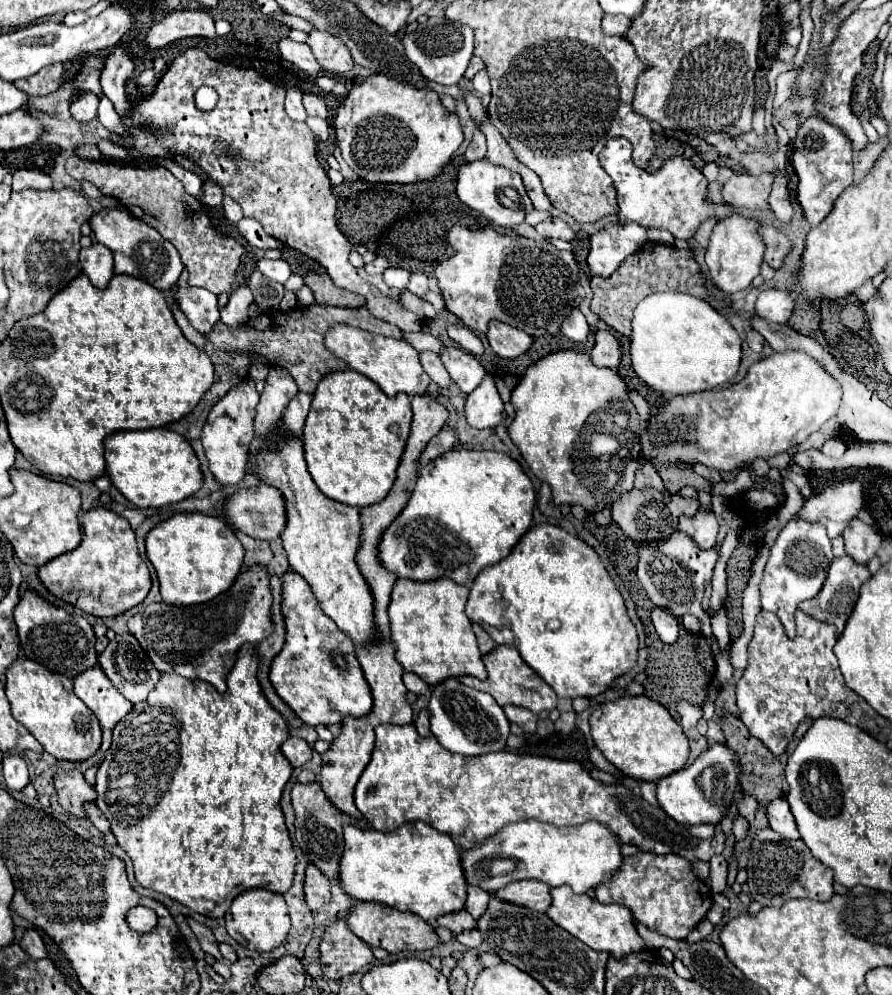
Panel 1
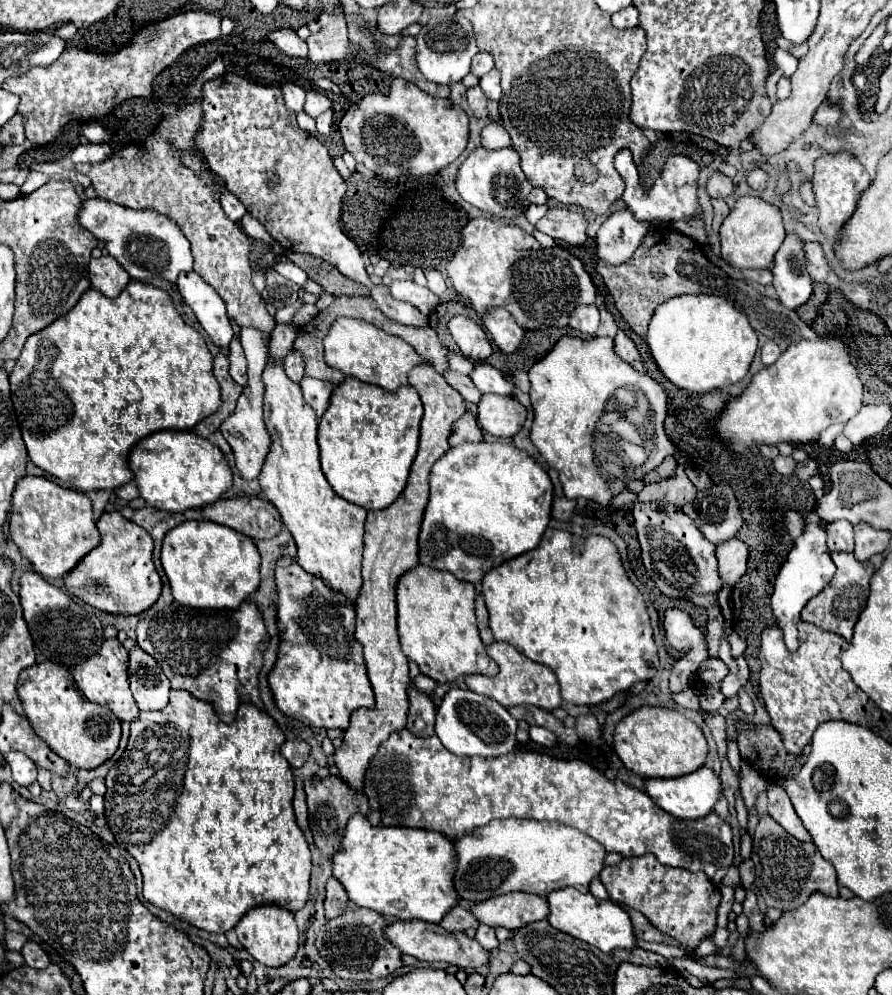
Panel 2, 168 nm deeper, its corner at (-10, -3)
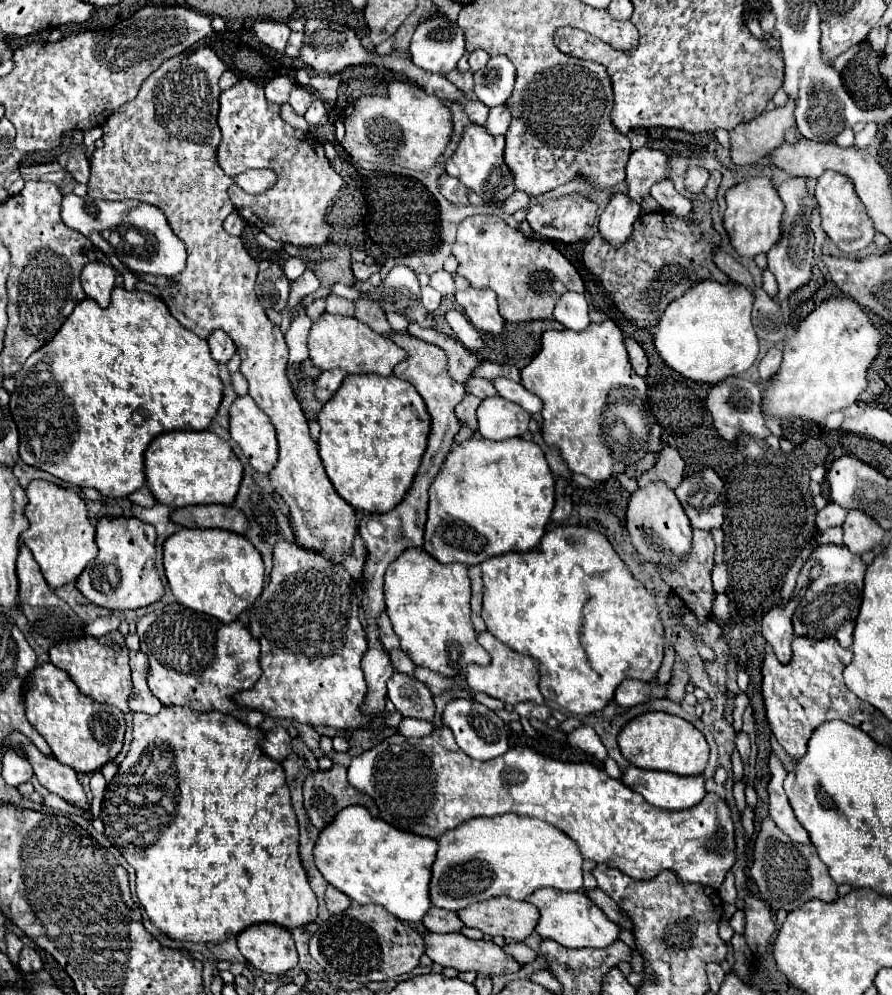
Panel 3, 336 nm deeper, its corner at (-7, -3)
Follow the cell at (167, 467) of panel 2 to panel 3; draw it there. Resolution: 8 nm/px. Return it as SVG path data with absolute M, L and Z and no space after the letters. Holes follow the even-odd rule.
M165 432L145 452L145 474L157 502L169 508L191 504L231 506L243 480L243 462L215 432Z

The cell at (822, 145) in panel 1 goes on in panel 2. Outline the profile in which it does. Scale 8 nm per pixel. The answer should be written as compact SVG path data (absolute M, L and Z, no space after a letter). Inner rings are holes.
M836 152L836 154L824 154L814 162L814 198L816 198L816 208L820 210L818 226L826 236L836 238L838 230L842 228L842 222L846 222L860 198L860 192L870 186L870 176L866 170L862 170L862 164L854 158L854 154Z

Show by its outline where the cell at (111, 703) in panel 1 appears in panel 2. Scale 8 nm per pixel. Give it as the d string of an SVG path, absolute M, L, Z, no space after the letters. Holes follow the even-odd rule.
M112 638L112 640L104 640L98 654L84 660L82 664L70 666L70 672L74 676L76 686L84 692L84 696L90 702L100 704L100 706L108 706L122 722L132 722L140 710L138 710L136 700L132 698L132 692L128 688L126 666L128 666L128 650L122 648L122 644L116 638Z

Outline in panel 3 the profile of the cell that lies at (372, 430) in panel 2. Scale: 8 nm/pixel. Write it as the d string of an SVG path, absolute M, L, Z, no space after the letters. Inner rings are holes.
M351 374L319 412L319 426L319 456L337 494L355 510L381 514L393 510L411 488L427 450L431 416L421 394L417 394L415 386L407 384L405 380L397 376L383 378L379 374Z

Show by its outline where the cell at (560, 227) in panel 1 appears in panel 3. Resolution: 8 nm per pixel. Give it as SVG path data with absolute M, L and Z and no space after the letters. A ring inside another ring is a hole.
M567 194L527 210L527 222L541 238L579 242L591 230L597 216L597 204L581 194Z

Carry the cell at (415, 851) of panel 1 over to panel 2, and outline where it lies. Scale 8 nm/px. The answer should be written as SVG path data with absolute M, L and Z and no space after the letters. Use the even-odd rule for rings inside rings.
M354 814L346 826L340 852L332 858L332 874L348 892L350 902L388 918L418 918L442 922L456 906L454 894L454 842L434 830L372 826L362 814Z

